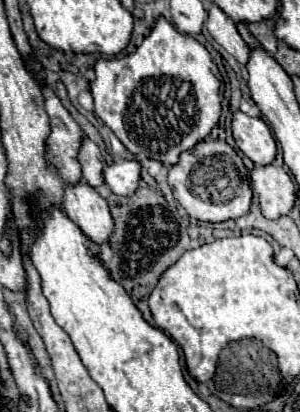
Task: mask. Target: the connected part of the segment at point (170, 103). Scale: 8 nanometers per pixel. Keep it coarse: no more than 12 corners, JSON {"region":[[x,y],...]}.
{"region":[[165,17],[95,61],[93,111],[171,167],[221,117],[203,43]]}

